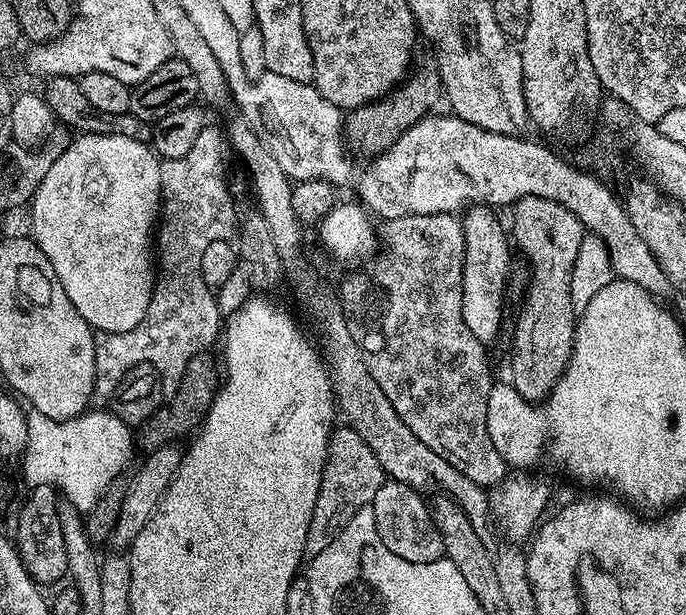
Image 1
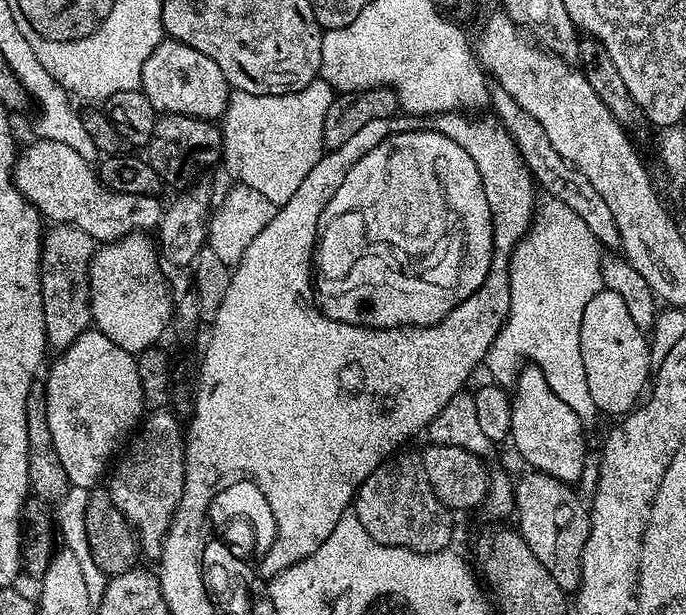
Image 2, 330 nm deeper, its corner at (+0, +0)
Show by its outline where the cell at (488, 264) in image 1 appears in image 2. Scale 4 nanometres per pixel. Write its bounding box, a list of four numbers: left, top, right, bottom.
[510,366,588,485]

